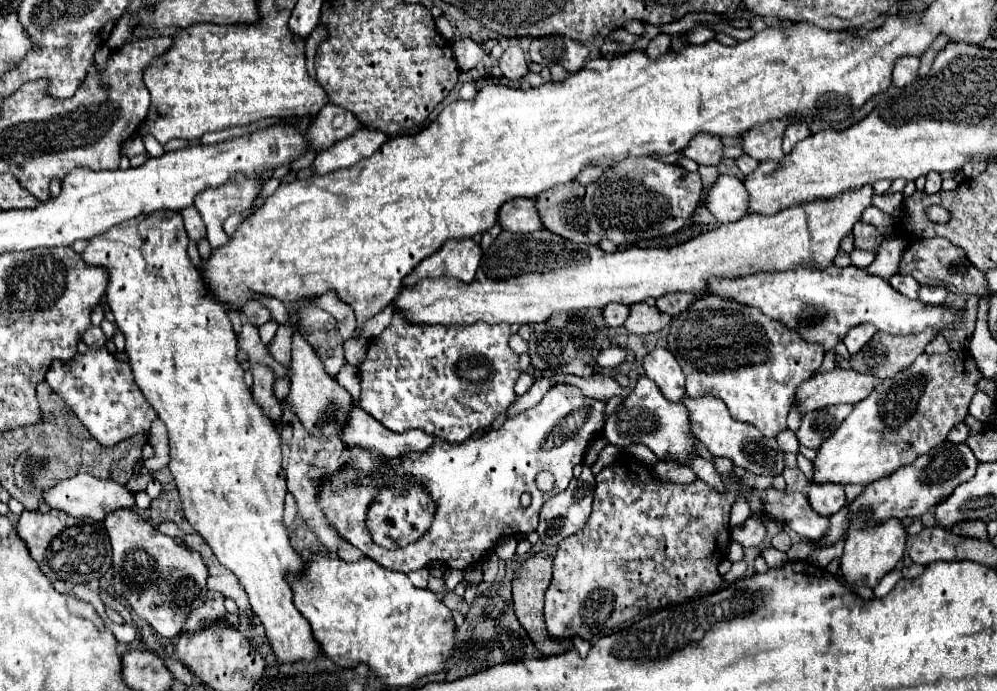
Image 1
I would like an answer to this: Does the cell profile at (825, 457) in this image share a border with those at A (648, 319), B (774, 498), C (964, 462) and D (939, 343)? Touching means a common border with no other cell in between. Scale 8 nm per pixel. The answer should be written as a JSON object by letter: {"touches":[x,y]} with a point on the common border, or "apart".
{"A":"apart","B":"apart","C":{"touches":[905,464]},"D":{"touches":[936,353]}}

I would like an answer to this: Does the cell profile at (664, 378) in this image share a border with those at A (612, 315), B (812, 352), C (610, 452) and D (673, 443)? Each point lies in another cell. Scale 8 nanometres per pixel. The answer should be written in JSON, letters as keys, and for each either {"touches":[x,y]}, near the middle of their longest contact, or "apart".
{"A":"apart","B":{"touches":[680,367]},"C":"apart","D":{"touches":[660,390]}}

